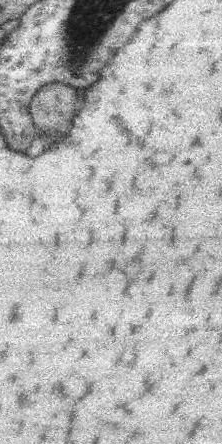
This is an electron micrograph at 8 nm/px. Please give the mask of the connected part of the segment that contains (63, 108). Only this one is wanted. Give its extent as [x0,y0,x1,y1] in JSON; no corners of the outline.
[31,82,79,138]

